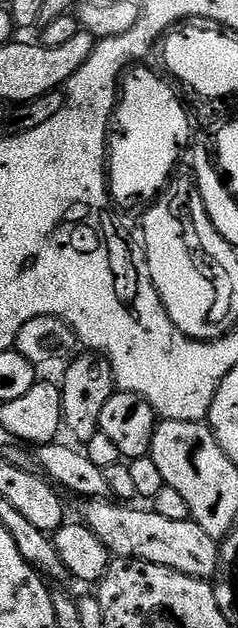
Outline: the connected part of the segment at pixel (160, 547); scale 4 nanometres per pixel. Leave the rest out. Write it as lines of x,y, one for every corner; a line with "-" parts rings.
89,500
84,503
84,506
83,521
85,525
91,532
95,532
95,536
99,536
99,540
103,540
106,548
117,558
136,558
138,562
159,564
183,572
192,578
213,580
218,577
218,575
216,576
217,566
222,565
218,539
207,536
207,532
203,532
203,528
199,528
199,524
195,524
192,520
188,522
167,520
167,516
159,516
148,509
146,509
147,511
132,510
134,508
132,505
118,504
113,500

